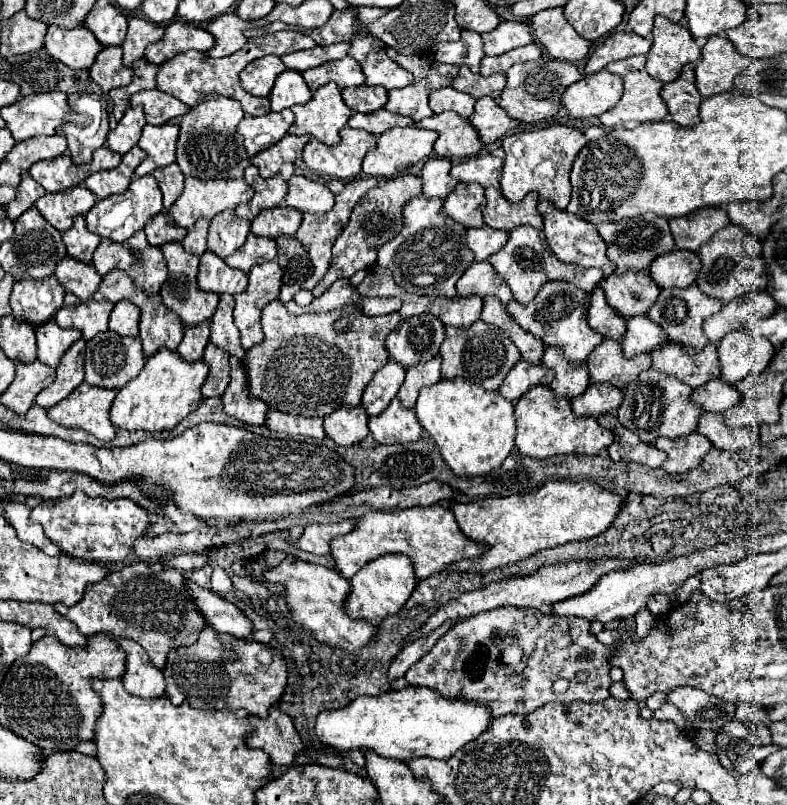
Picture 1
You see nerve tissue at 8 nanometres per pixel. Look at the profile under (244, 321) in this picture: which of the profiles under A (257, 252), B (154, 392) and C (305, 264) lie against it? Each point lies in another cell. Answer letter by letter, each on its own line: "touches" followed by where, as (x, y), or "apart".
A: touches (261, 263)
B: apart
C: touches (281, 271)

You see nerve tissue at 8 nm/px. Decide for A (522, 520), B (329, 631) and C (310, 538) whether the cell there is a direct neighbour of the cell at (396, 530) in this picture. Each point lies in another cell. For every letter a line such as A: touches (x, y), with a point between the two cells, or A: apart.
A: touches (468, 538)
B: touches (342, 575)
C: touches (341, 535)

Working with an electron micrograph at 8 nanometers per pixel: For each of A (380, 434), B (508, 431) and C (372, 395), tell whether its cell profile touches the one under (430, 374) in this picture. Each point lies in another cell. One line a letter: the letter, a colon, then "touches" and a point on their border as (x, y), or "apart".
A: touches (402, 403)
B: touches (422, 387)
C: touches (402, 382)

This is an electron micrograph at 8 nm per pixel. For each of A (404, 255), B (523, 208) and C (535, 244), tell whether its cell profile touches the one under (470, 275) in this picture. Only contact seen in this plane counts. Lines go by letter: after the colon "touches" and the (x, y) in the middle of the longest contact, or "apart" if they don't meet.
A: touches (461, 276)
B: apart
C: touches (502, 278)

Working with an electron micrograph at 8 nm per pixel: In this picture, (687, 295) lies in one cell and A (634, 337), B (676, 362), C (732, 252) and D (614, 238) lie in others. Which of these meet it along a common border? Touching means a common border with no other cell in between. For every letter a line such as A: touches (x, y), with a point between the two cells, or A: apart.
A: touches (658, 326)
B: touches (688, 346)
C: touches (708, 294)
D: apart

